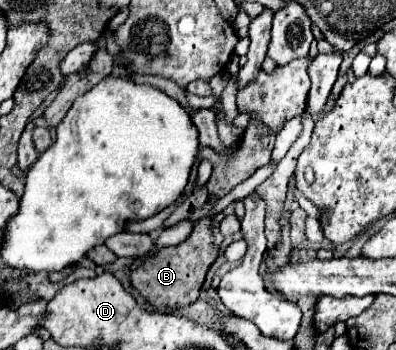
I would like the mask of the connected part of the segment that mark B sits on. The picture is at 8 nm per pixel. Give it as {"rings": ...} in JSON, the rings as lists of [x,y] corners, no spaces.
{"rings":[[[210,216],[196,220],[192,234],[182,244],[162,248],[154,258],[150,258],[148,262],[144,262],[140,268],[136,268],[132,272],[132,276],[130,276],[132,284],[148,300],[148,304],[154,306],[154,310],[162,310],[162,308],[170,308],[170,306],[184,308],[184,306],[196,302],[202,282],[206,278],[206,272],[218,256],[218,248],[212,244],[210,224],[212,224]]]}

